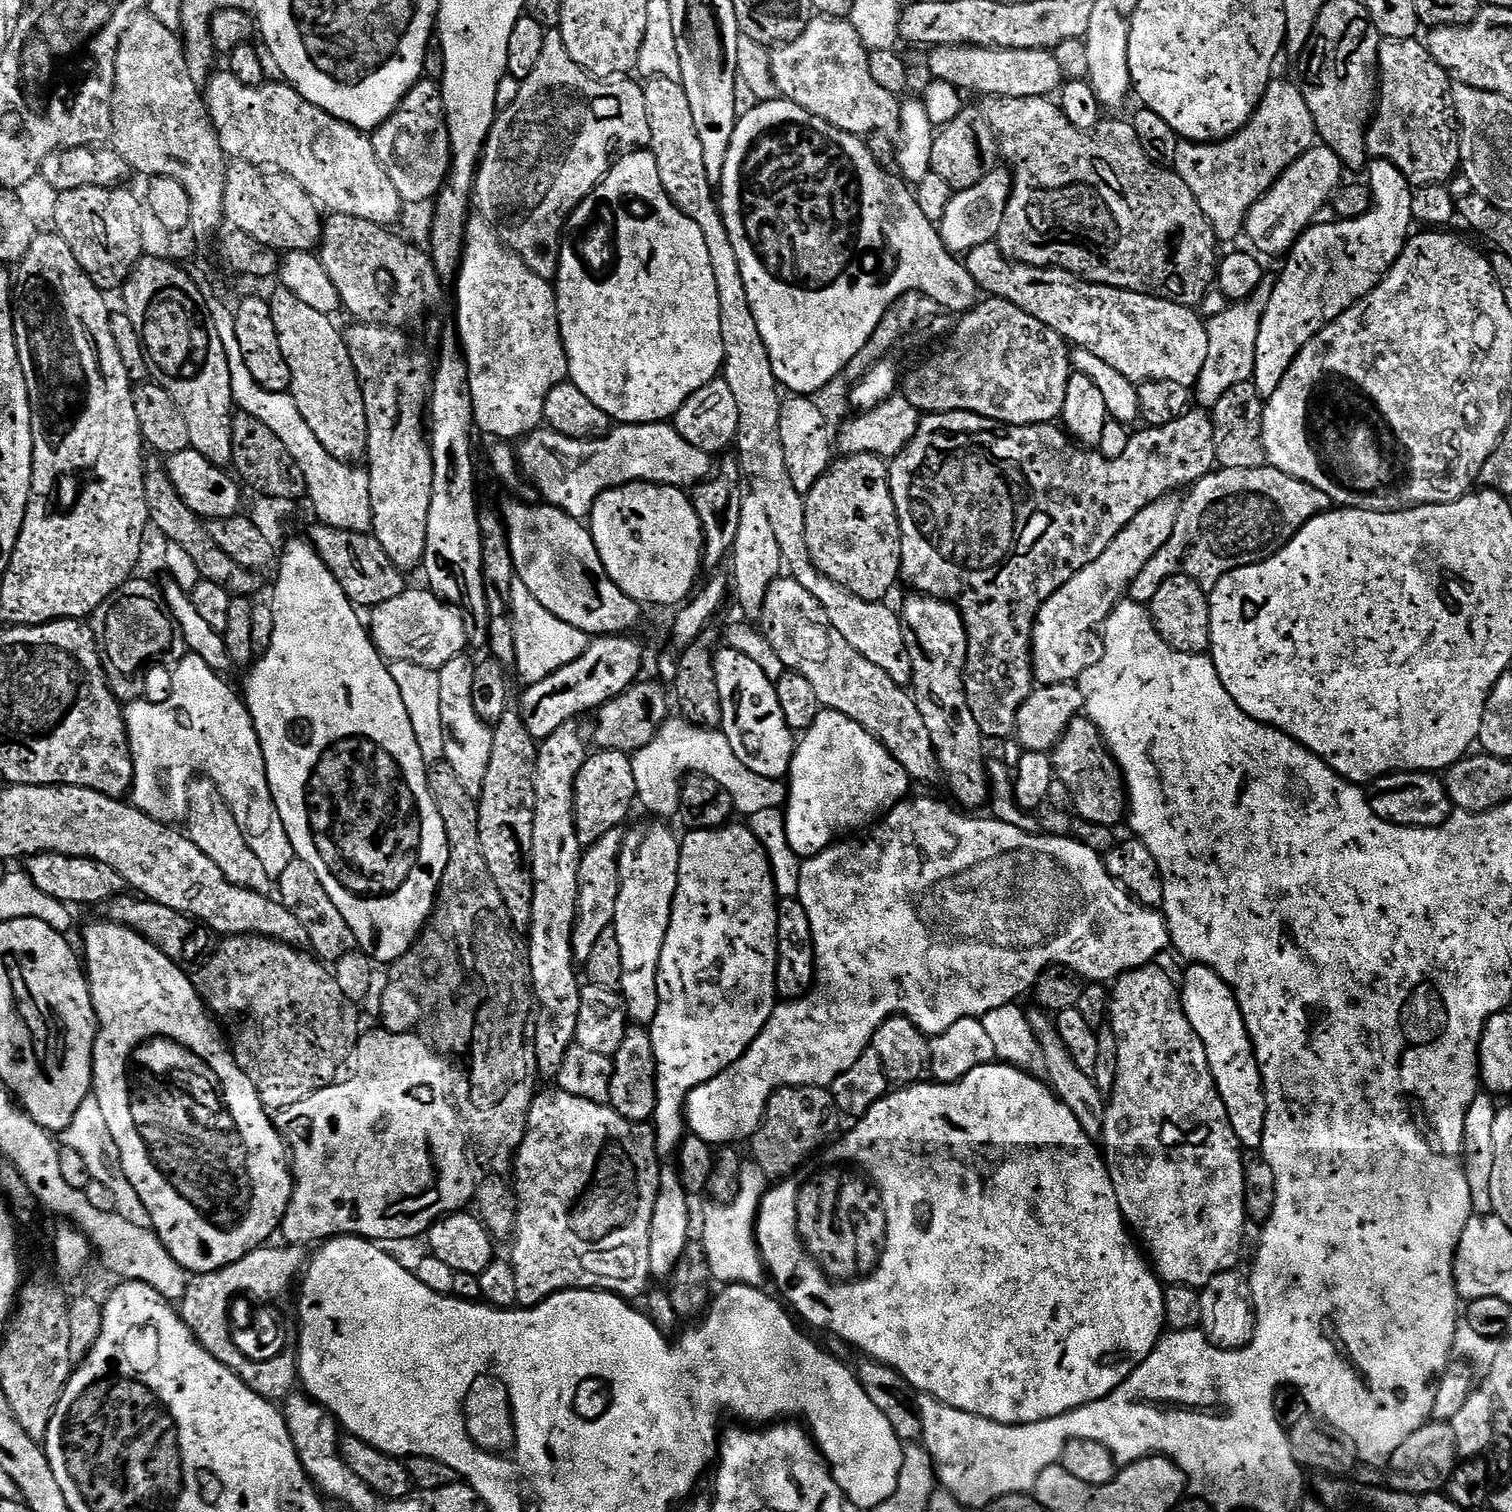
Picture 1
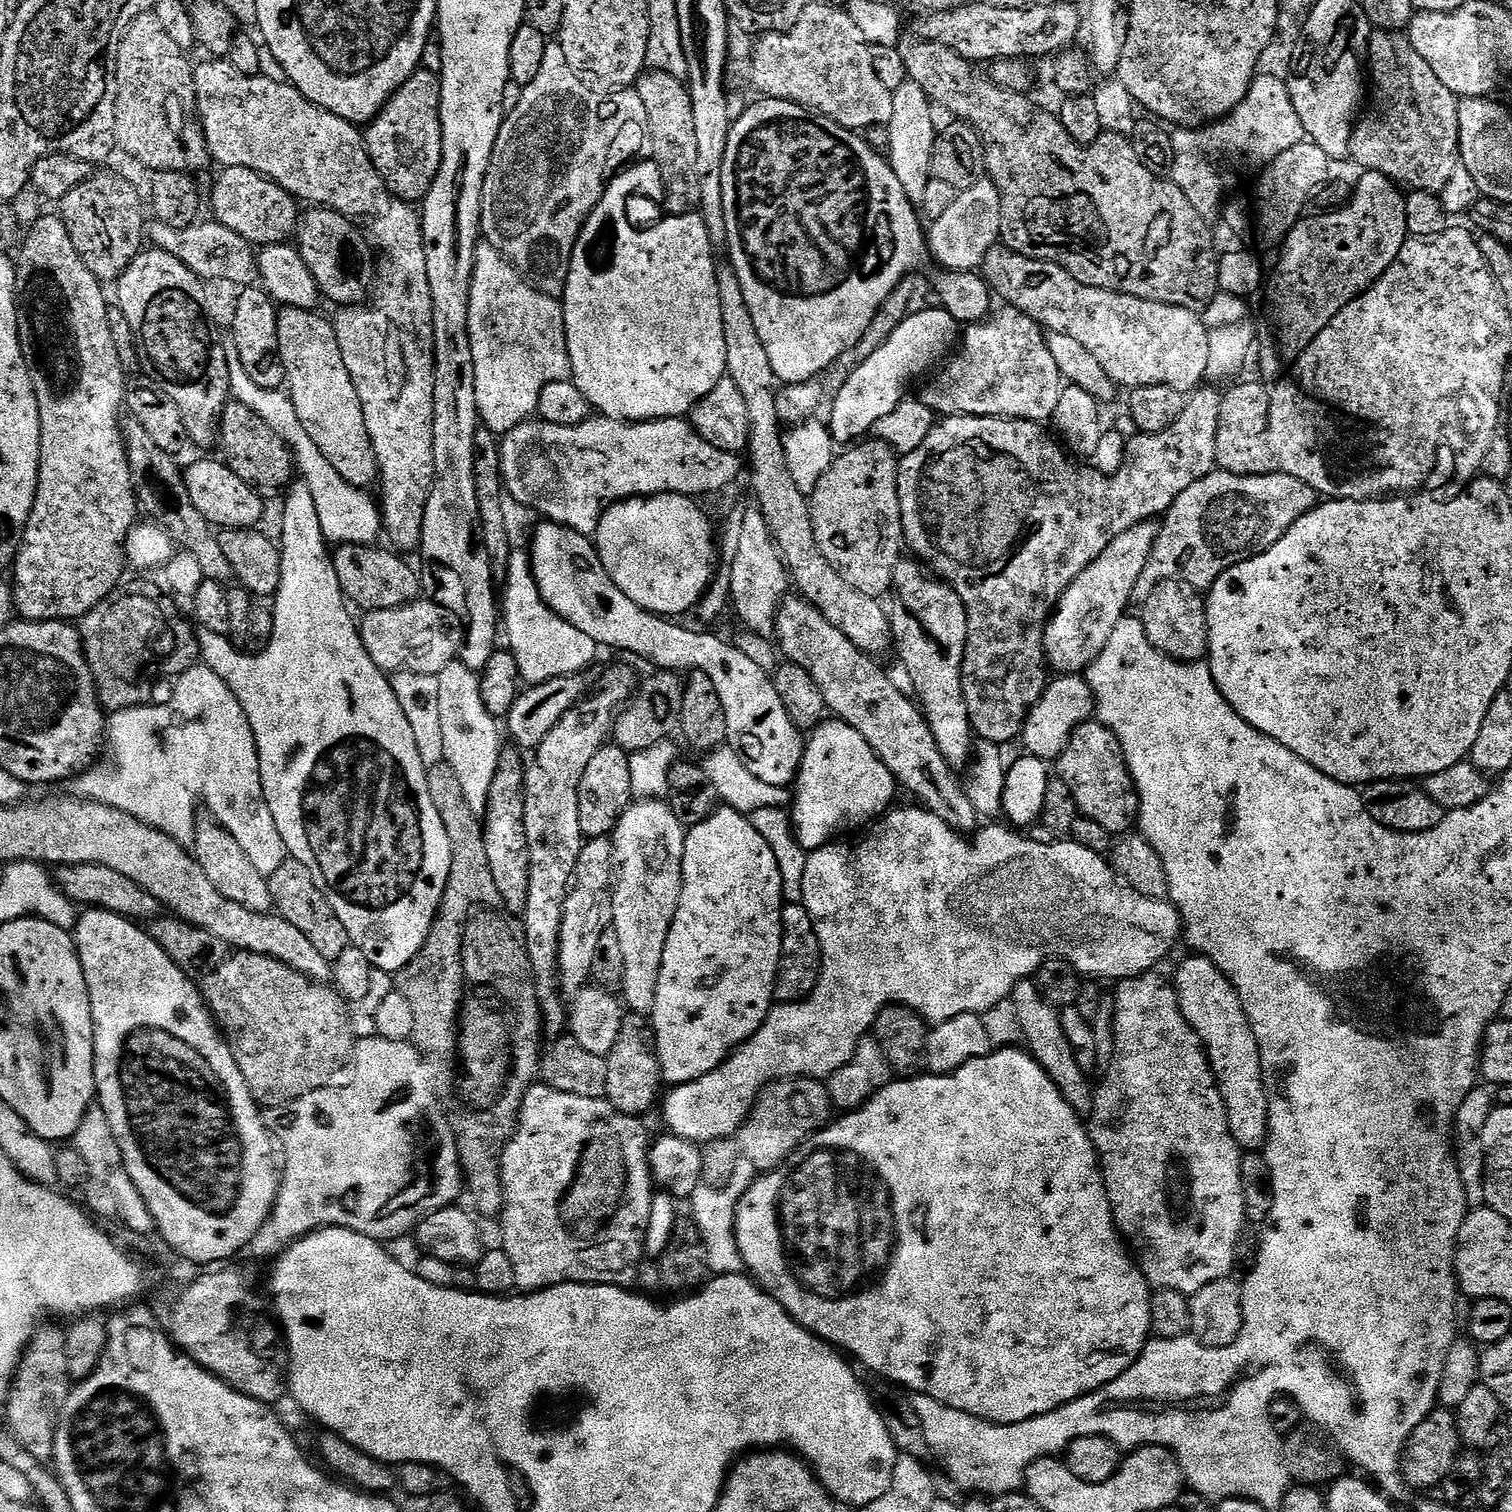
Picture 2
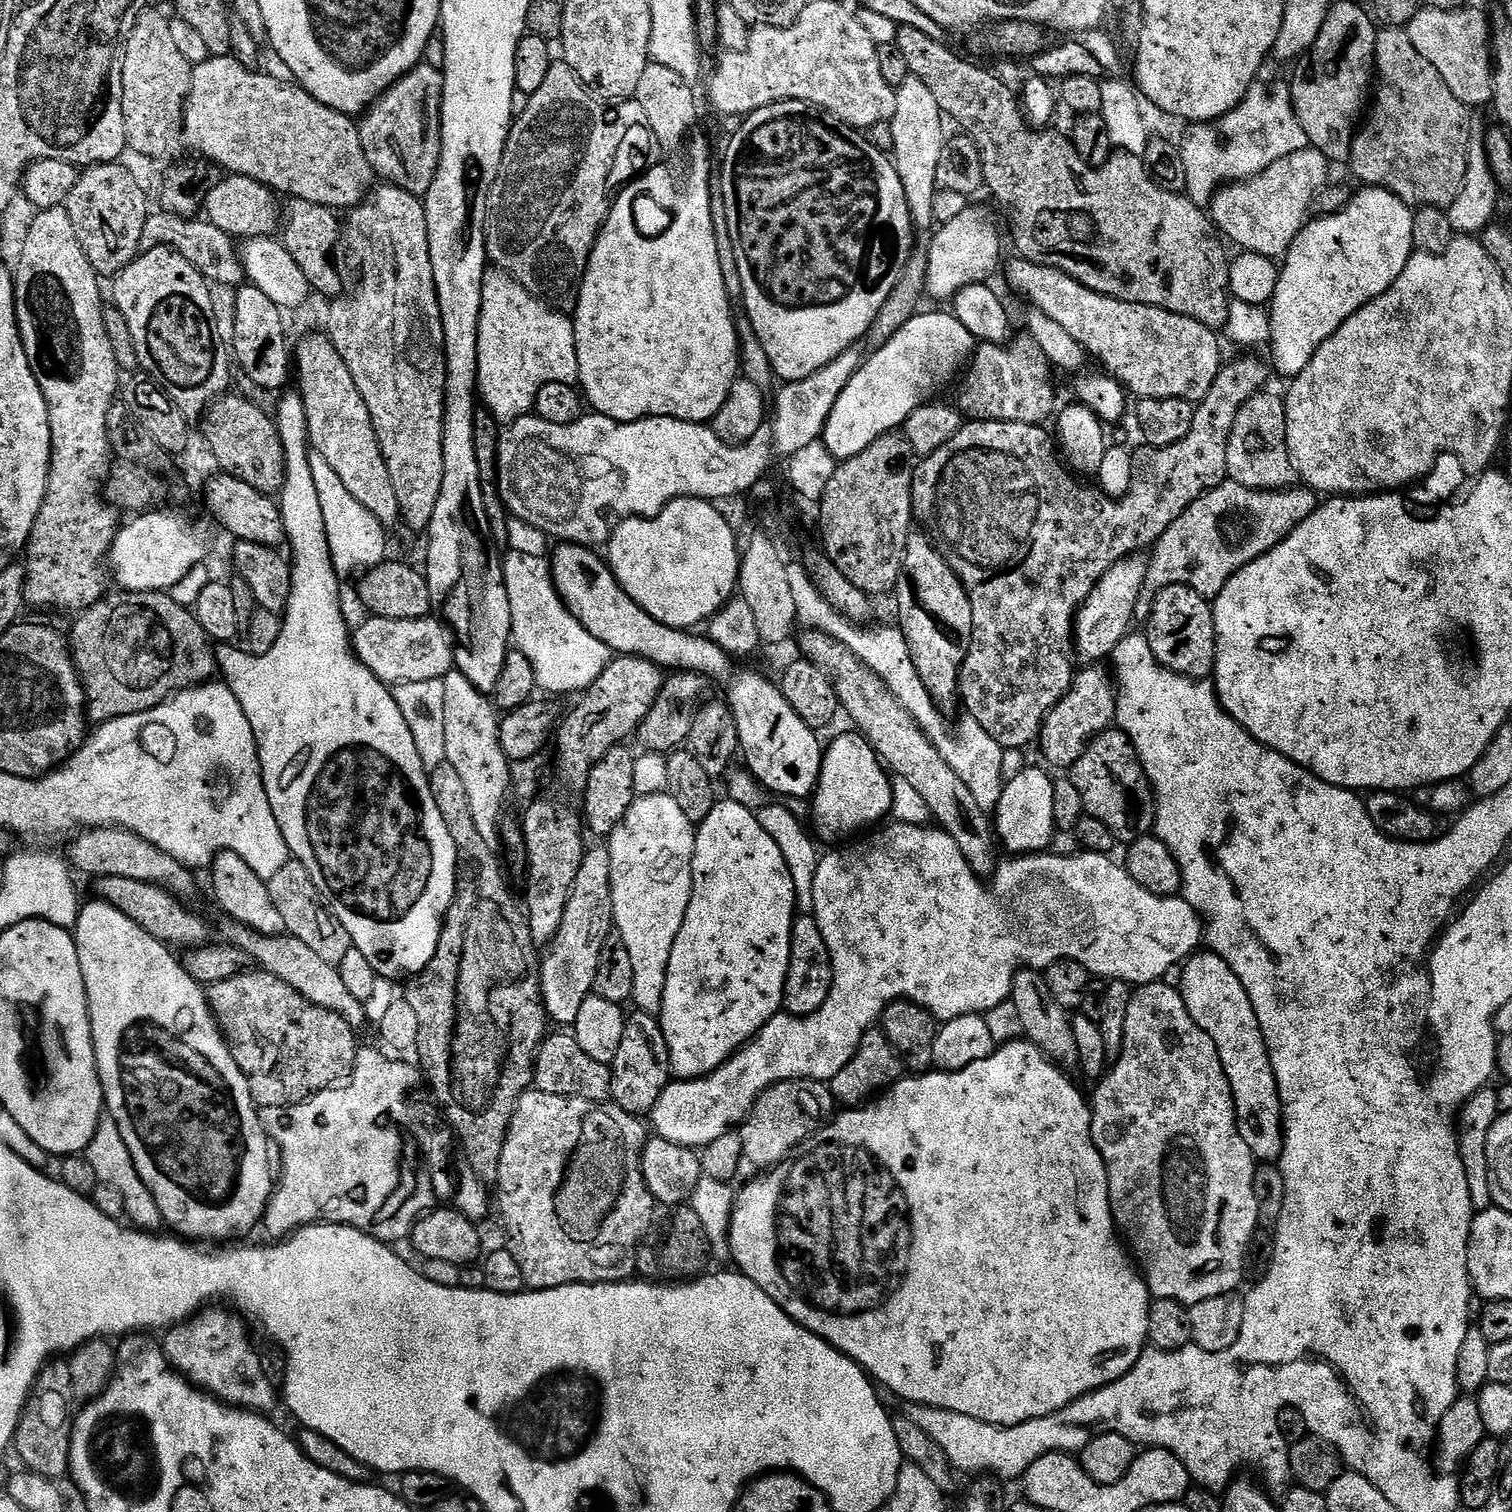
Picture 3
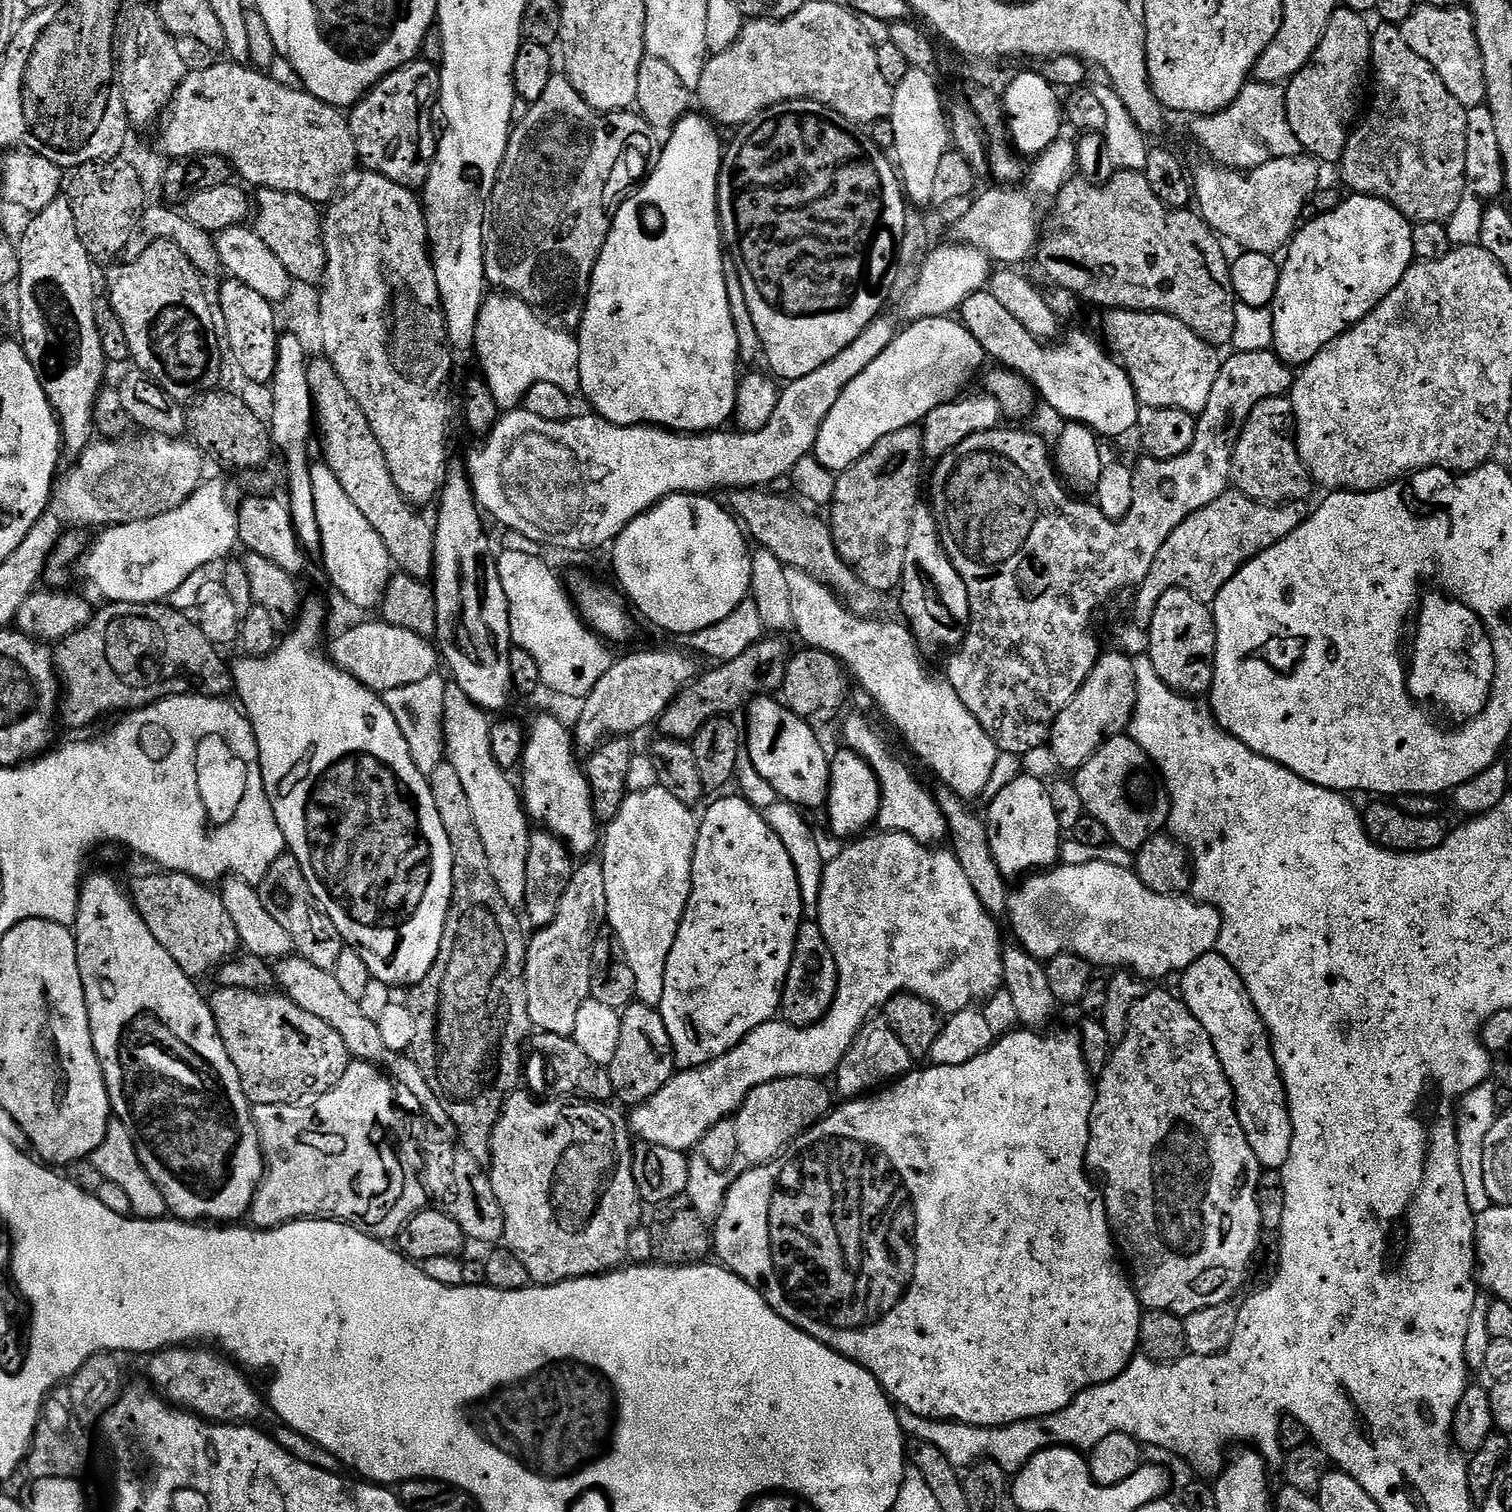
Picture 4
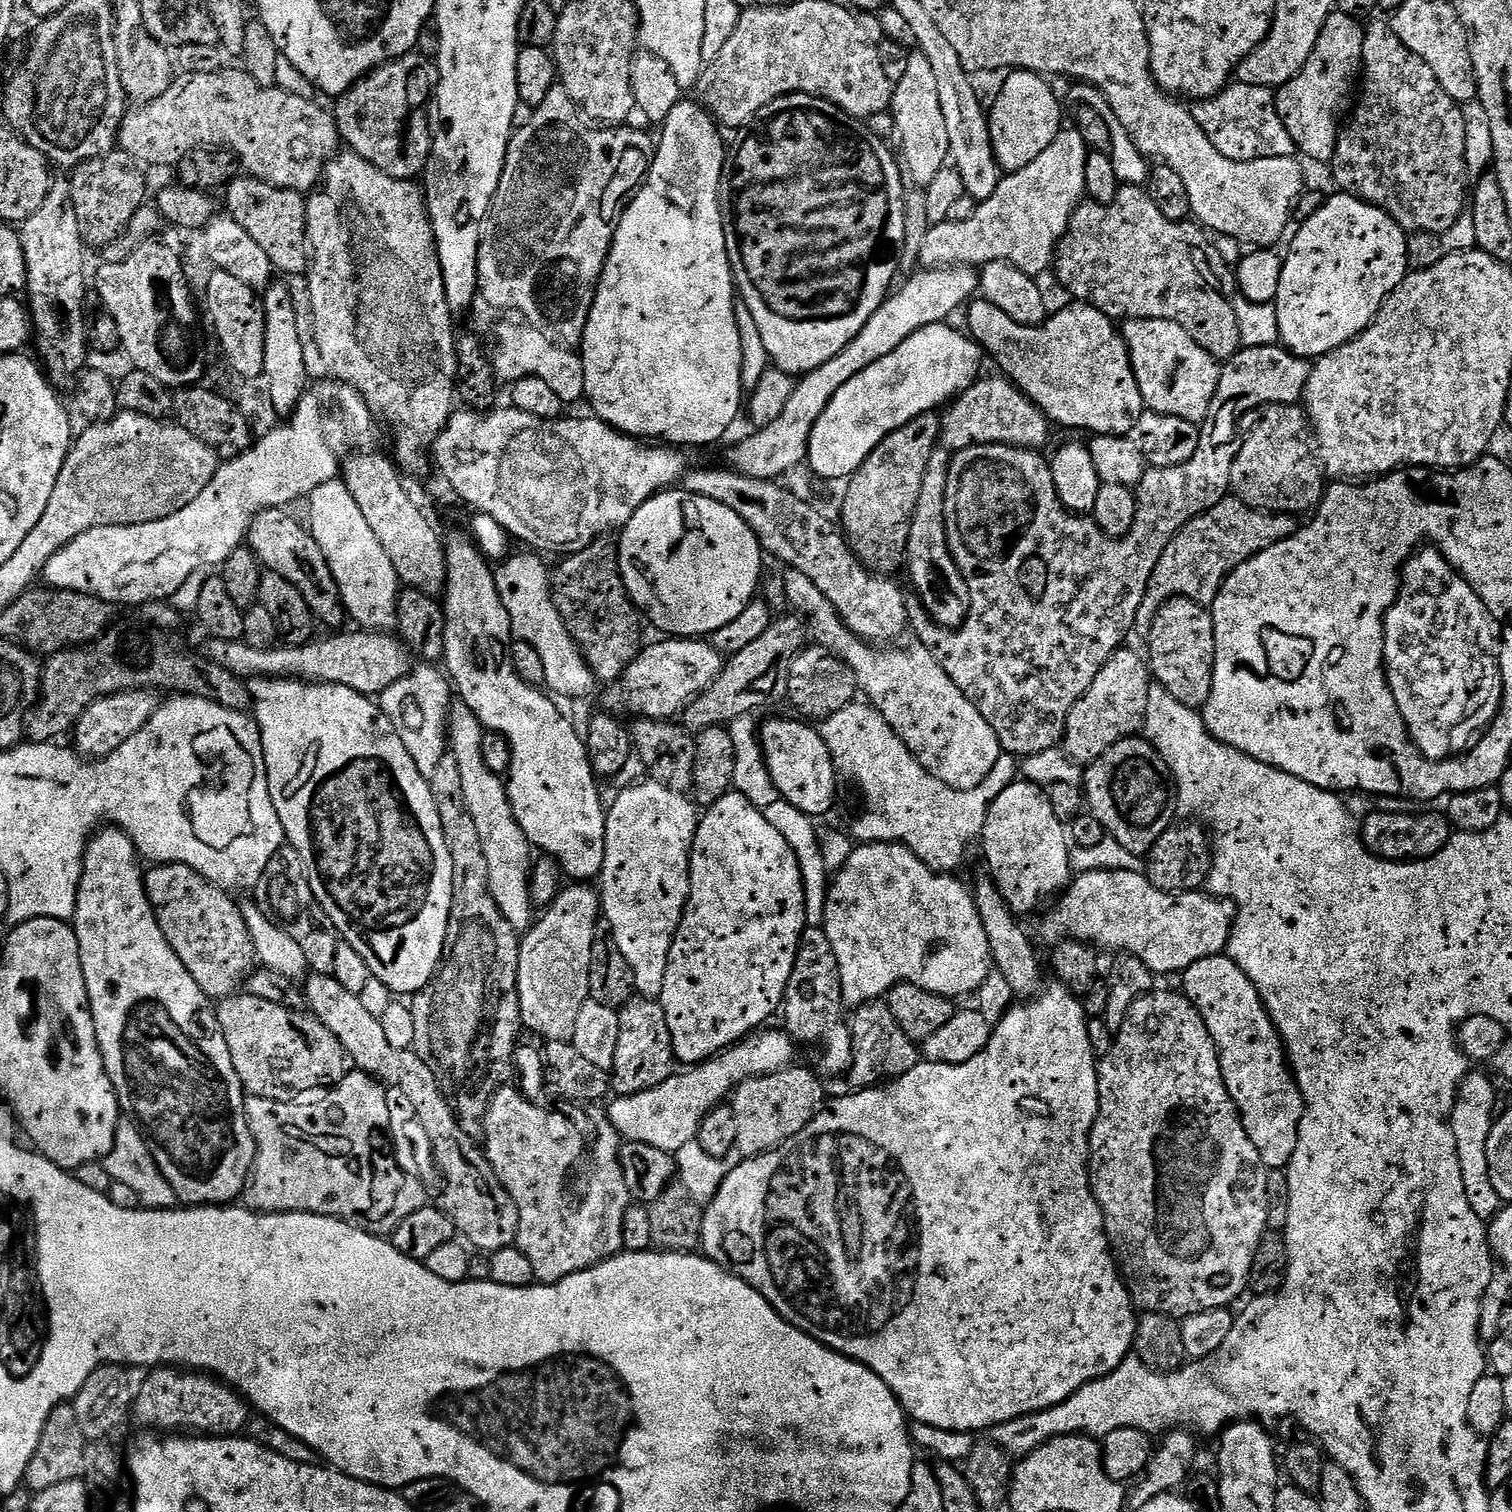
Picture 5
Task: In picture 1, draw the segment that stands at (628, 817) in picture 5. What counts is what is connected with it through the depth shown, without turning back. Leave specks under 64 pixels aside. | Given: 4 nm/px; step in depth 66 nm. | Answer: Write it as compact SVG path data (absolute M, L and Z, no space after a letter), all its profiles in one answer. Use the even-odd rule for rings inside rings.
M652 822L656 824L644 824L641 828L636 828L632 833L623 837L620 846L620 893L618 894L618 902L616 903L616 919L614 927L618 934L618 946L622 946L622 982L618 989L623 1001L624 1009L628 1012L629 1021L636 1026L650 1026L654 1022L654 1018L658 1014L658 962L662 958L662 946L666 942L666 930L670 926L670 914L672 913L672 903L674 902L674 894L678 890L678 866L680 865L680 840L670 829L667 823Z

